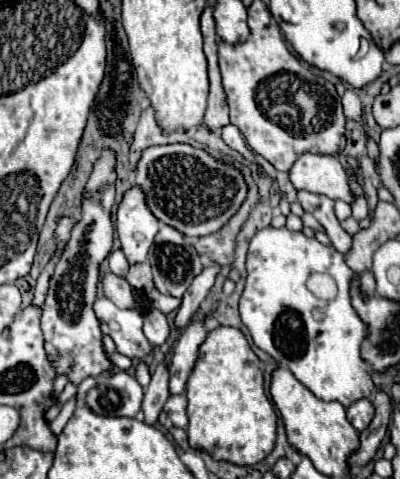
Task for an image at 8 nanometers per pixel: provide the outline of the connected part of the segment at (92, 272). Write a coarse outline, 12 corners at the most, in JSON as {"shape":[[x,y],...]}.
{"shape":[[114,153],[84,187],[40,315],[74,385],[114,367],[92,309],[112,251]]}

